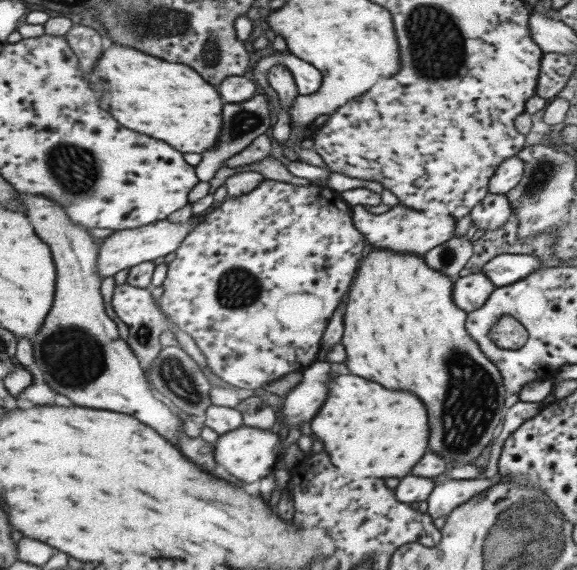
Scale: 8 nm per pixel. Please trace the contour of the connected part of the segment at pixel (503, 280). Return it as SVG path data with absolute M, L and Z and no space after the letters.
M513 254L491 258L480 268L480 272L484 273L496 288L518 282L540 268L542 264L536 255Z

